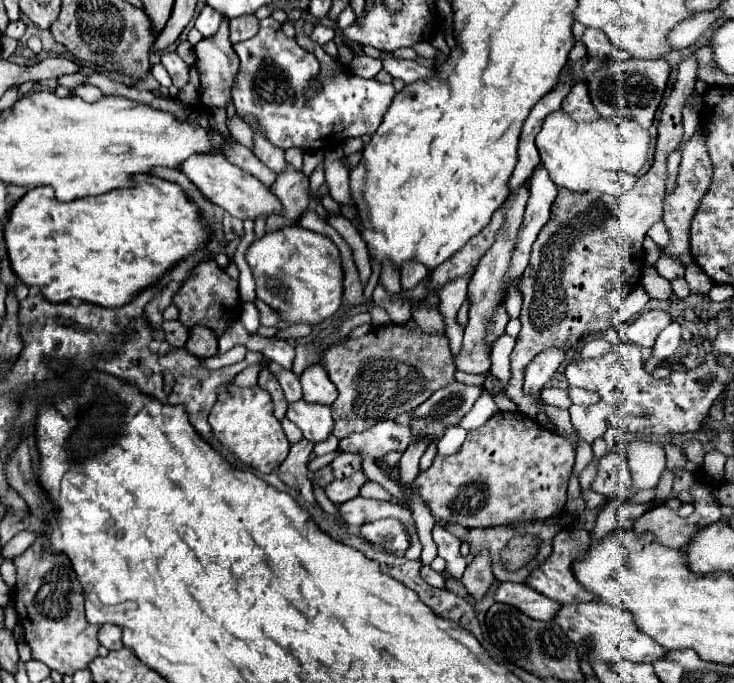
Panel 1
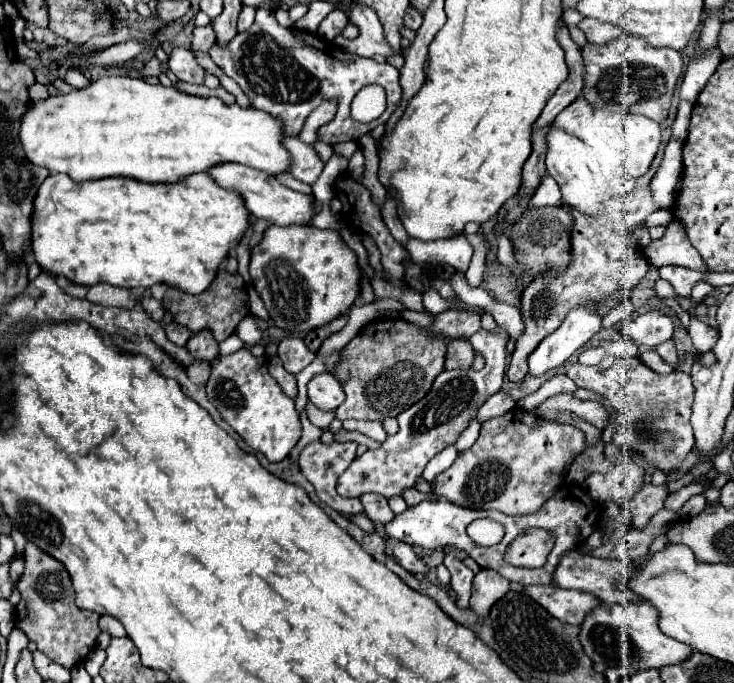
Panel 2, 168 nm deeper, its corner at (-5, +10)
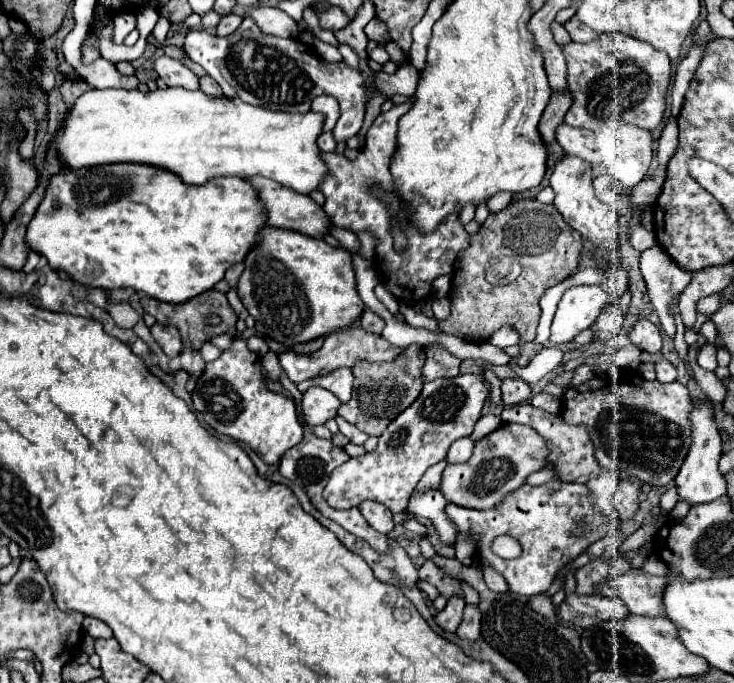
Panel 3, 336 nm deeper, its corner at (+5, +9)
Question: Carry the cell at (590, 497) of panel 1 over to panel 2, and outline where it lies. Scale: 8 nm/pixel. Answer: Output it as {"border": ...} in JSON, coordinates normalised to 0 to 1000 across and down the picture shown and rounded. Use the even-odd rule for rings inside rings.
{"border":[[[877,709],[876,714],[868,720],[868,726],[851,741],[862,753],[862,767],[865,773],[876,776],[876,770],[884,767],[887,755],[903,744],[903,735],[909,729],[909,710],[890,712]]]}

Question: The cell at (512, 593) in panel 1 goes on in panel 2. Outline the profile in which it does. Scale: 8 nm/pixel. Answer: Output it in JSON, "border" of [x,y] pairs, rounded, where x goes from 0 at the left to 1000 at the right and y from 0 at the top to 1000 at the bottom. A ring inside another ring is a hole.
{"border":[[[718,858],[715,867],[723,876],[729,876],[729,881],[737,884],[751,902],[783,917],[794,914],[797,902],[819,884],[819,878],[805,873],[802,867],[767,864],[762,858],[751,858],[751,861]]]}

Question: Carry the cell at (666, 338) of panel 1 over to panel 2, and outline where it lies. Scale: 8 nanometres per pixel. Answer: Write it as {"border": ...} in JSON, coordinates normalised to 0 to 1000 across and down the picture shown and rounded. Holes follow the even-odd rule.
{"border":[[[911,498],[911,501],[901,504],[901,507],[895,507],[895,515],[909,531],[918,539],[922,537],[925,521],[917,498]]]}

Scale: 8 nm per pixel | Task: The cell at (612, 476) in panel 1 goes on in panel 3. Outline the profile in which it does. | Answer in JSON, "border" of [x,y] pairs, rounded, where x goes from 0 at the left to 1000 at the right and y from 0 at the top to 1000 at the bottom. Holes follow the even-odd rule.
{"border":[[[846,701],[838,719],[838,745],[846,763],[860,760],[871,742],[871,713],[860,704]]]}

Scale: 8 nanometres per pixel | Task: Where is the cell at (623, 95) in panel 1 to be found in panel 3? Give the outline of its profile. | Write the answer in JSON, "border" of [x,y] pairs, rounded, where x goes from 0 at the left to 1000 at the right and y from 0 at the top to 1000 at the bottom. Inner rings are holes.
{"border":[[[822,48],[805,63],[772,63],[767,66],[767,78],[772,83],[772,119],[781,139],[781,154],[770,168],[770,180],[792,180],[783,186],[797,186],[797,174],[802,171],[838,171],[849,174],[860,183],[876,186],[890,192],[906,165],[906,136],[914,119],[914,89],[909,78],[901,78],[898,72],[887,69],[884,63],[876,63],[871,57],[846,51],[846,48]]]}

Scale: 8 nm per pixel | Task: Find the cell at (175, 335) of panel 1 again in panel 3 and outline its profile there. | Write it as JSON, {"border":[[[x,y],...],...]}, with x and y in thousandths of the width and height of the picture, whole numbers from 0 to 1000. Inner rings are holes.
{"border":[[[211,473],[206,479],[206,490],[217,502],[217,508],[225,514],[228,523],[241,523],[247,517],[249,505],[247,505],[247,490],[244,490],[241,479]]]}

